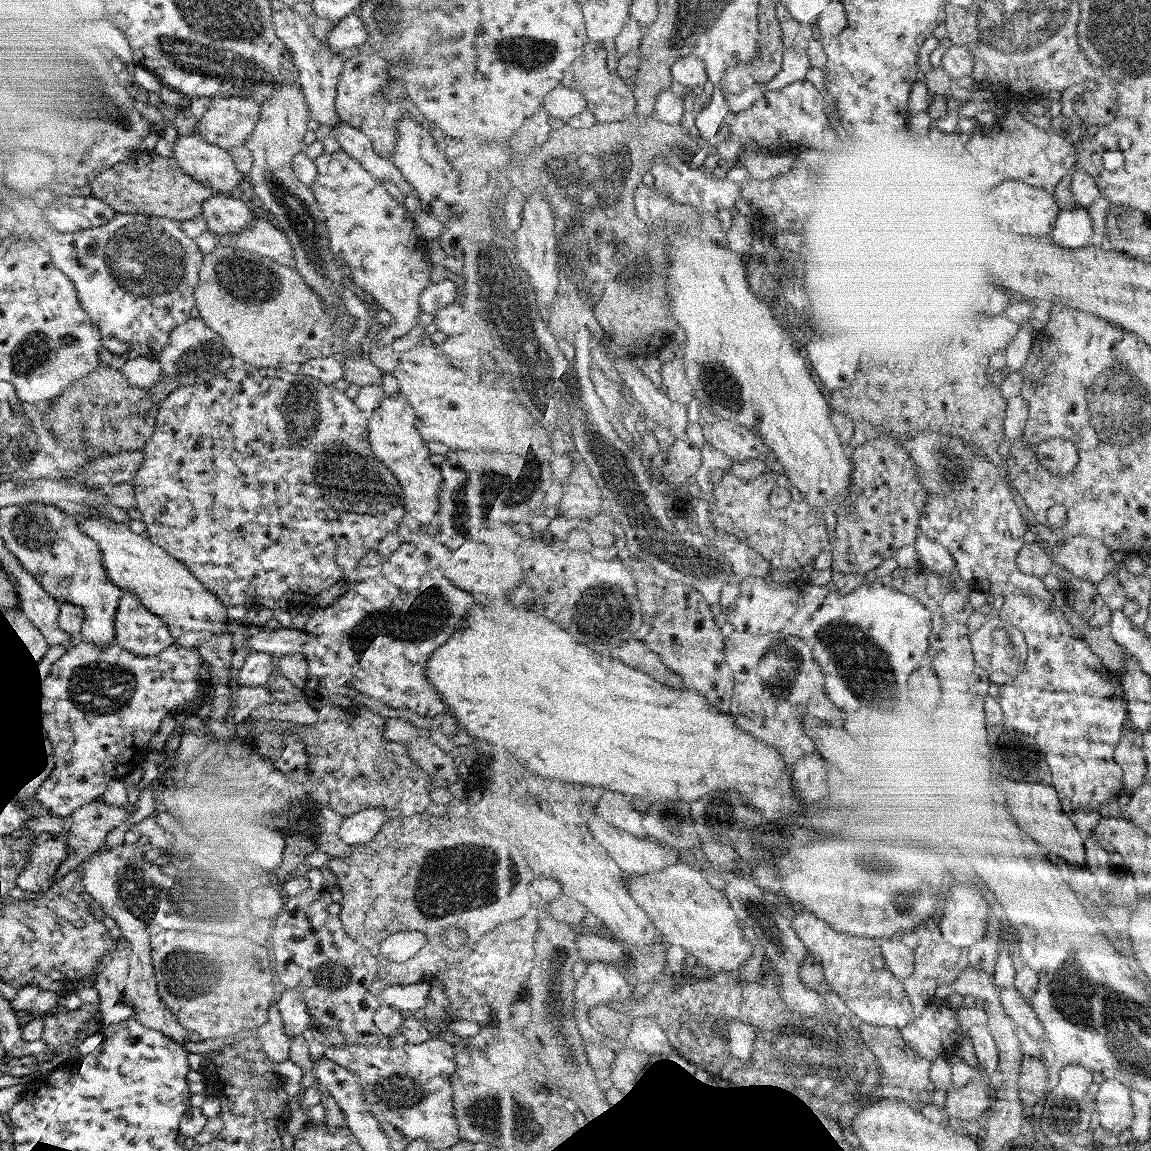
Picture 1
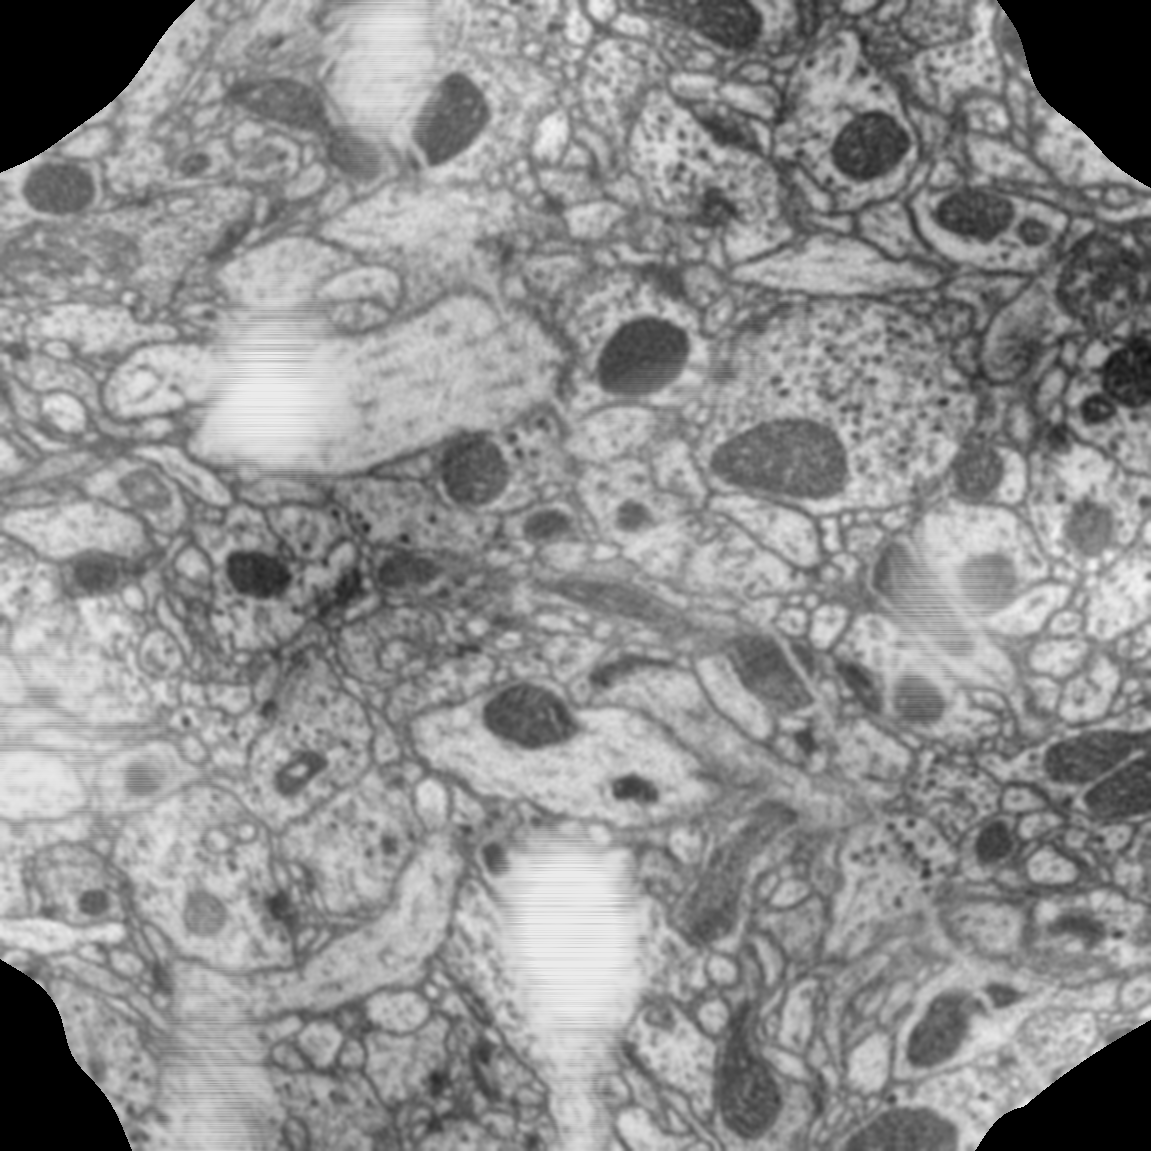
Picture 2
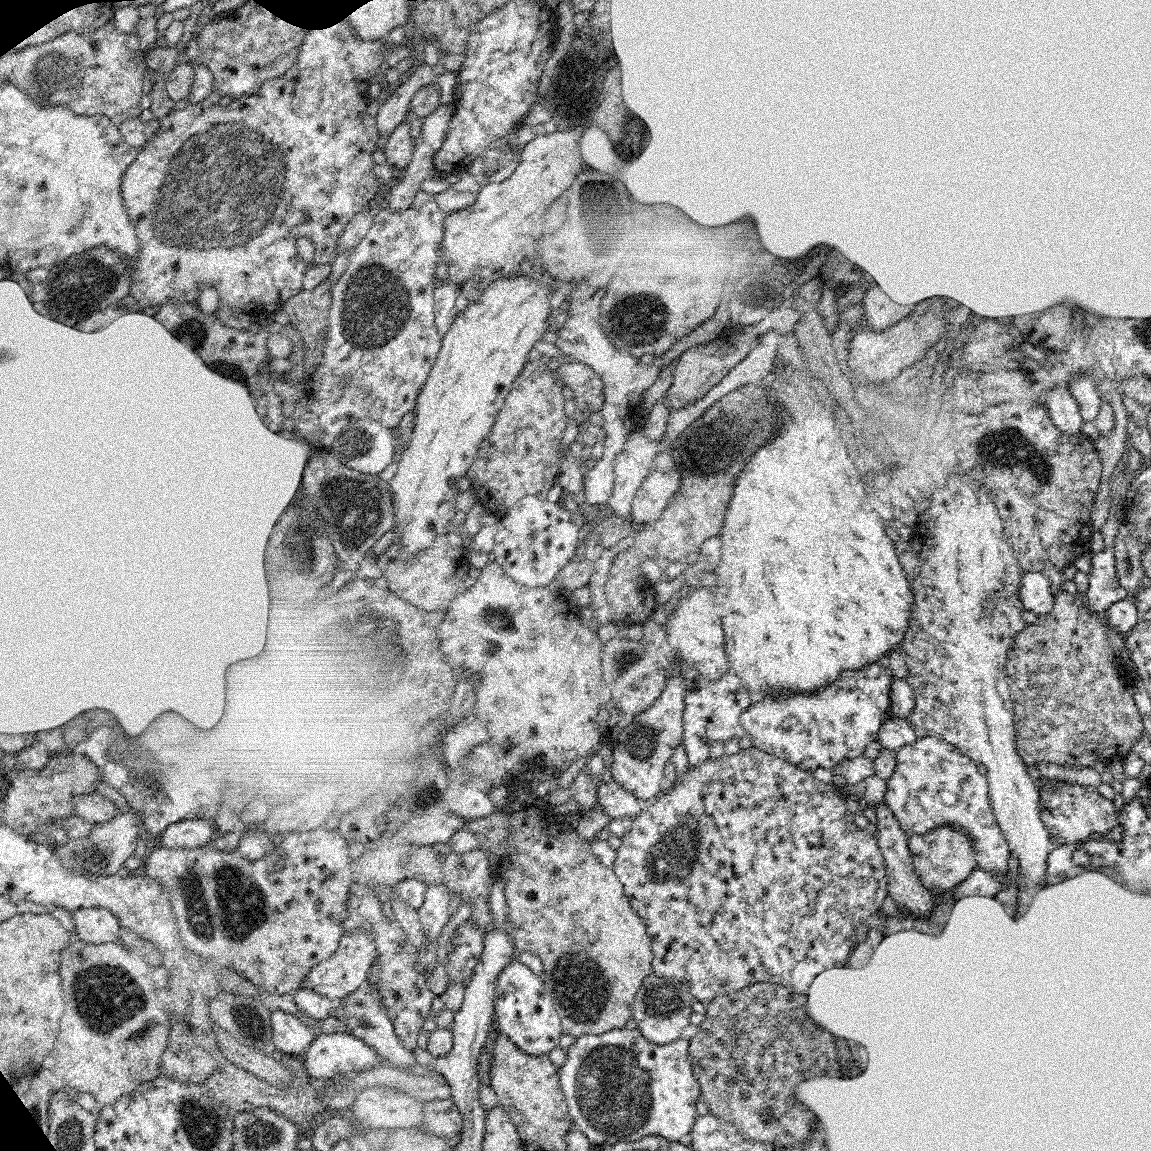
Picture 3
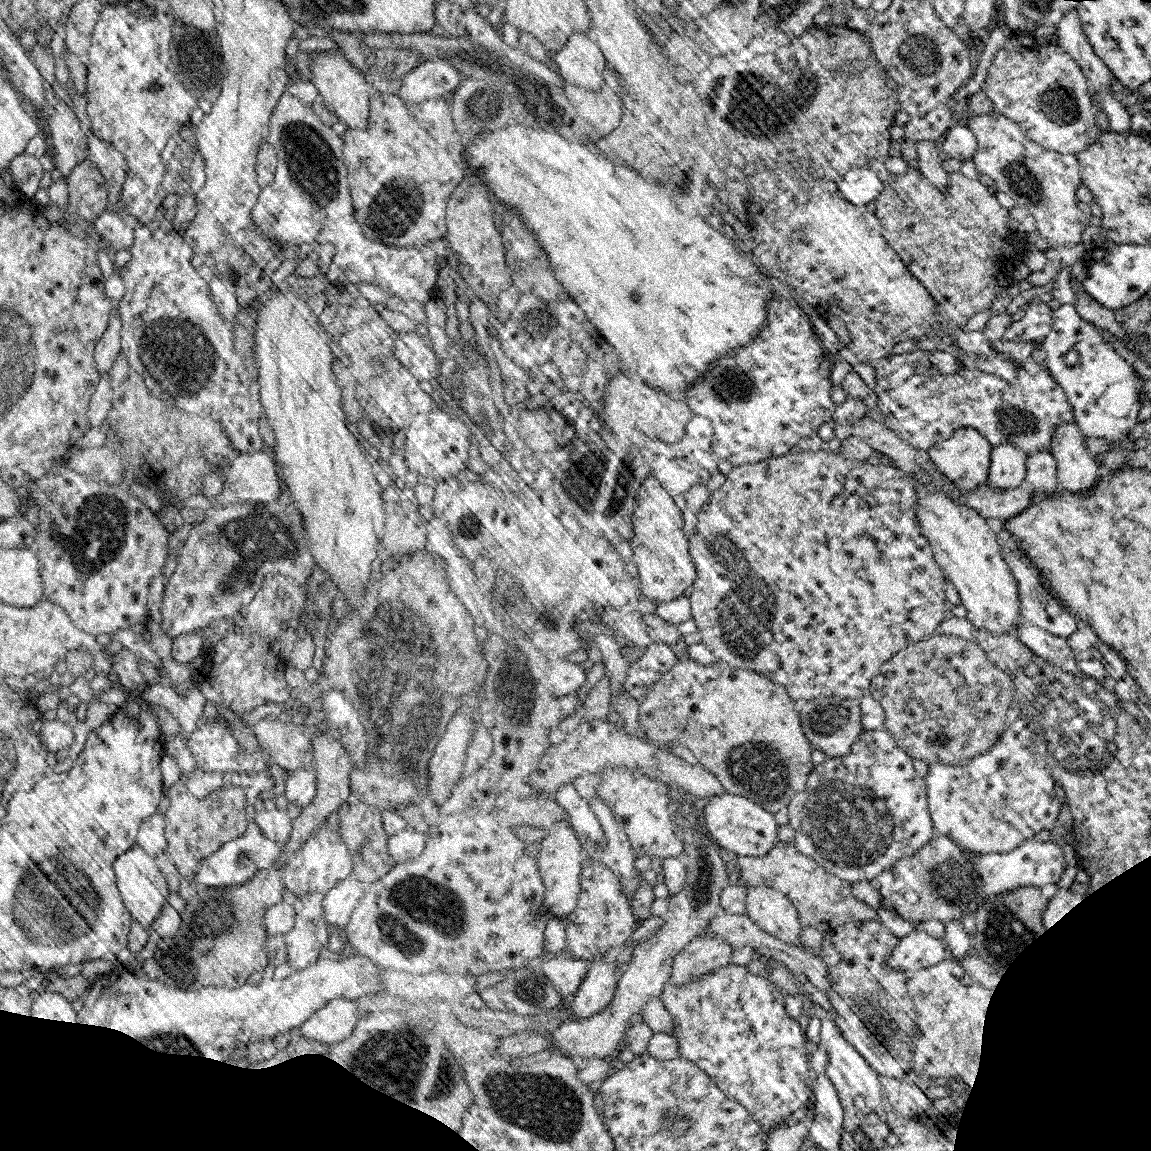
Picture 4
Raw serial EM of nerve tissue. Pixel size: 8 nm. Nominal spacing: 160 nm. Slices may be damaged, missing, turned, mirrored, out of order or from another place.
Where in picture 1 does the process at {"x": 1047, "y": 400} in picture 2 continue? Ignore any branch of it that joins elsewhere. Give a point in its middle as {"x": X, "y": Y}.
{"x": 142, "y": 372}

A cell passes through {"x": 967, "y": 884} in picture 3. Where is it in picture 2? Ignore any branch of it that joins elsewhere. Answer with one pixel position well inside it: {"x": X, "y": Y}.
{"x": 998, "y": 231}

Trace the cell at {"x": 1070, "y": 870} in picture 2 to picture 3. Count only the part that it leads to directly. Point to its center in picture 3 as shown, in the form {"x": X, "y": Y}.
{"x": 331, "y": 1056}

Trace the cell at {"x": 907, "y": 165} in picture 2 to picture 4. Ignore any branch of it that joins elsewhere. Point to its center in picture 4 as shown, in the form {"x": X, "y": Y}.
{"x": 924, "y": 409}

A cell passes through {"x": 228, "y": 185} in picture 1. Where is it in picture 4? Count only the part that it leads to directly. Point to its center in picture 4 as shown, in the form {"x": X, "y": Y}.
{"x": 771, "y": 909}

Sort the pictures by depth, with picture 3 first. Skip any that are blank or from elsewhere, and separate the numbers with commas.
3, 4, 1, 2

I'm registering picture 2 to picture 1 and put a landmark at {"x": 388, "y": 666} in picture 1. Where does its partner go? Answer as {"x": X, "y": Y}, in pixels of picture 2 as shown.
{"x": 632, "y": 294}

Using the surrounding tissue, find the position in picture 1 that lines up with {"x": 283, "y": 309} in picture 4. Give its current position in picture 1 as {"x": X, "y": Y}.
{"x": 858, "y": 543}

